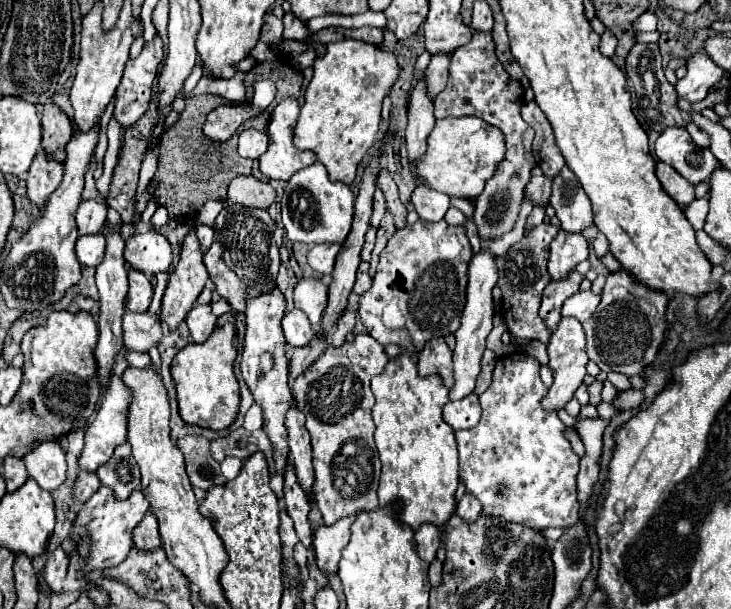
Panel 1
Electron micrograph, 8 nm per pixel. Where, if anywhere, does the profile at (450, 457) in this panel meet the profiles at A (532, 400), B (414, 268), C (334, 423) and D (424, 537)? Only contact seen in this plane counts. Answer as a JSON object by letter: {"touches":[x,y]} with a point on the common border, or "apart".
{"A":{"touches":[458,453]},"B":{"touches":[409,350]},"C":{"touches":[374,431]},"D":{"touches":[427,522]}}

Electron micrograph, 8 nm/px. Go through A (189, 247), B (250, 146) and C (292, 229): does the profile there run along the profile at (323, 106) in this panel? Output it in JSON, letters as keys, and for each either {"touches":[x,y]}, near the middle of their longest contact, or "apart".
{"A":"apart","B":"apart","C":{"touches":[329,176]}}

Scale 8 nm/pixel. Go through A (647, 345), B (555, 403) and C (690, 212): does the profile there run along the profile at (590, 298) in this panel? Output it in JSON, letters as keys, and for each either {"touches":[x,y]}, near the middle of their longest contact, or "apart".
{"A":{"touches":[595,310]},"B":{"touches":[574,318]},"C":"apart"}

